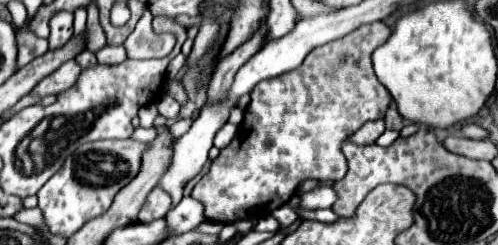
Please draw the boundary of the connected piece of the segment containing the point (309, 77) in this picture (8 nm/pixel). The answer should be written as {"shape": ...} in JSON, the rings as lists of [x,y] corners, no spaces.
{"shape":[[[384,21],[362,25],[338,41],[316,47],[298,69],[256,85],[250,93],[250,105],[246,107],[244,121],[240,123],[236,137],[220,151],[212,161],[210,171],[192,189],[192,197],[204,203],[204,215],[208,221],[234,223],[238,219],[258,219],[284,205],[294,195],[302,179],[340,181],[346,175],[348,163],[344,161],[342,143],[364,123],[384,119],[392,101],[388,89],[374,75],[370,61],[372,51],[384,45],[388,37],[390,27]]]}

